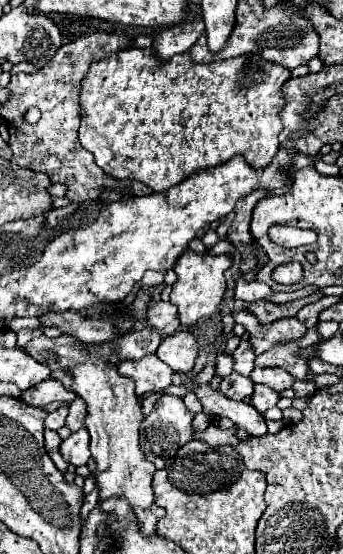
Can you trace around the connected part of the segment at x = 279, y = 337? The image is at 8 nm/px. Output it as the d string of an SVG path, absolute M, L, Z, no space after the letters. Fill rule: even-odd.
M230 270L225 271L224 275L227 289L223 300L227 303L230 315L234 317L234 321L240 323L240 325L244 325L244 329L248 331L248 335L250 335L248 341L254 347L254 355L266 353L274 345L284 345L288 341L298 341L308 331L306 325L302 321L298 321L296 317L282 317L282 319L276 319L270 325L260 325L256 321L256 317L254 317L252 311L248 311L248 309L236 309L234 307L235 297L230 292L235 291L236 282Z

